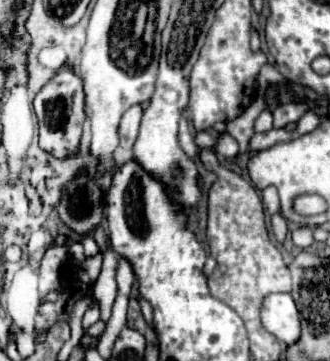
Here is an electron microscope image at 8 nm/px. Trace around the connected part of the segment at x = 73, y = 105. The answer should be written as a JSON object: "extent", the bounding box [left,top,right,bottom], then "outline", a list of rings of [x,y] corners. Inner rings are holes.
{"extent":[35,70,87,160],"outline":[[[61,70],[57,72],[35,96],[35,114],[39,120],[39,148],[53,154],[59,160],[71,158],[79,144],[83,134],[83,124],[87,120],[85,114],[85,88],[83,78],[75,70]]]}

